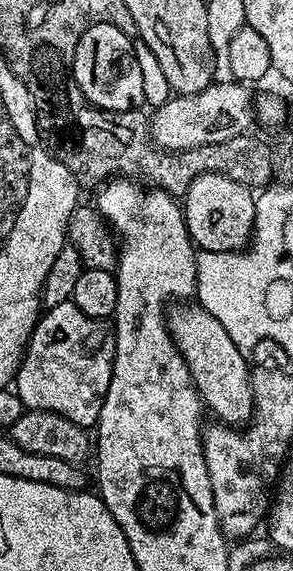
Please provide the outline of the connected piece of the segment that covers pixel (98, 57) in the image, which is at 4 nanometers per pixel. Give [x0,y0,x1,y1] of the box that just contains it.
[73,22,145,113]

